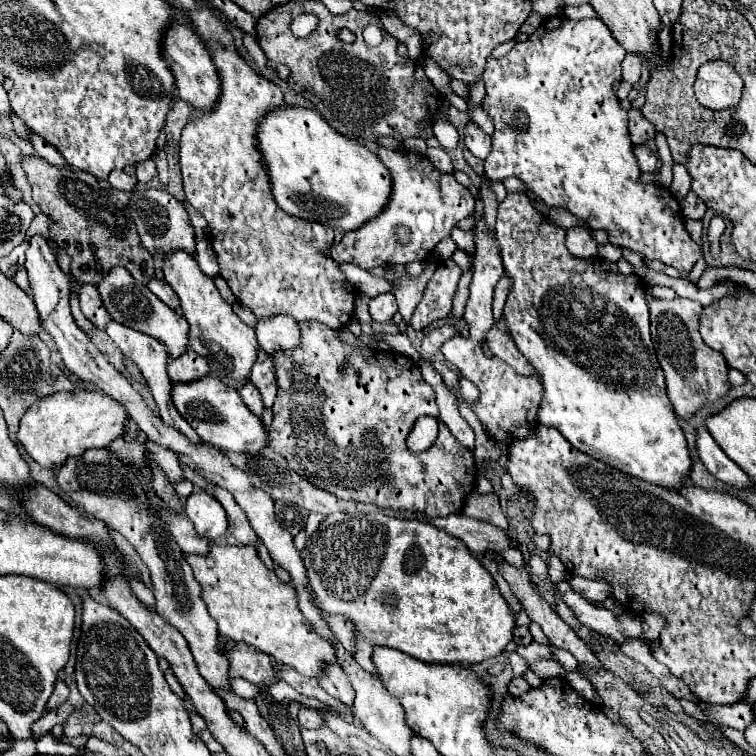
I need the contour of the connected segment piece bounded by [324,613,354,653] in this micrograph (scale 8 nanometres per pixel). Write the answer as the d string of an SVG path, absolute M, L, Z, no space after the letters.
M324 613L324 617L330 623L330 627L336 633L336 637L340 639L340 643L346 647L346 651L354 653L354 627L352 627L352 623L348 619L340 617L340 615Z

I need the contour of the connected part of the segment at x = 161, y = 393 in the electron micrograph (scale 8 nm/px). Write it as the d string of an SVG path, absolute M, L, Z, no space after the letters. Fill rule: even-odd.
M110 321L106 333L108 333L110 339L120 347L120 351L122 351L124 355L128 355L128 357L138 365L138 369L140 369L142 375L146 377L148 387L150 387L150 391L152 391L152 395L154 395L154 399L156 399L156 403L158 403L158 407L160 407L160 419L162 419L166 425L172 425L174 429L180 429L180 433L184 433L184 435L188 437L188 441L200 443L200 437L196 437L196 431L180 417L180 413L174 409L174 405L172 405L172 401L170 401L170 387L172 387L172 385L170 385L168 375L166 375L168 351L164 349L164 345L160 345L160 341L156 341L154 337L148 337L148 335L144 335L144 333L140 333L140 331L134 331L134 329L130 329L130 327L124 327L124 325L116 323L116 321Z

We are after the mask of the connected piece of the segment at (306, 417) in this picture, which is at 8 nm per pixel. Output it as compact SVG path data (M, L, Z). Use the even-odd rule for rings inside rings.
M320 321L300 323L300 343L294 349L274 351L270 357L274 363L278 395L272 409L274 419L268 433L268 447L280 453L292 471L308 479L310 485L346 501L420 511L430 517L448 517L462 511L468 493L476 487L474 455L440 419L434 391L412 359L396 351L386 353L372 351L370 347L352 347ZM420 415L436 417L440 435L428 451L412 455L406 449L406 435Z

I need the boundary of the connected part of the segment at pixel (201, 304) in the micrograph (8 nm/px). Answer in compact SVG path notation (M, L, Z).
M184 251L170 255L164 261L164 279L180 297L180 309L190 325L188 345L200 357L204 357L216 377L222 381L250 381L250 371L258 359L258 341L252 327L244 325L232 307L220 297L214 281L204 275L196 263L196 259Z

